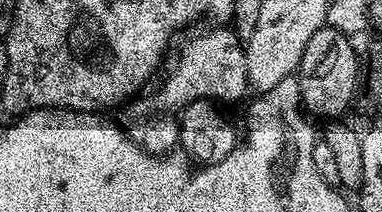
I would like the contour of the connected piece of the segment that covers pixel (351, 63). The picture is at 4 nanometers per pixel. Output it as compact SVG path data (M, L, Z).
M328 24L315 32L311 40L307 40L307 48L303 48L301 64L295 77L301 89L302 107L310 115L318 114L324 120L337 120L348 106L354 105L359 54L358 51L353 51L349 42L352 42L350 35L342 34Z

